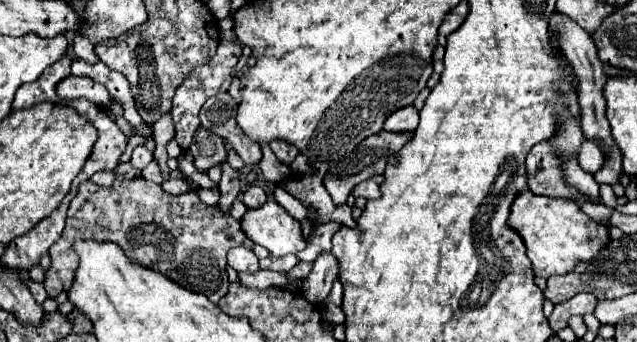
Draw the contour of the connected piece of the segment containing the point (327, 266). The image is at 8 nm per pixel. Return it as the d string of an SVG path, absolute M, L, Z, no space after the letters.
M322 254L316 262L308 278L304 280L300 292L310 304L322 304L332 288L332 282L338 278L338 262L332 254Z

